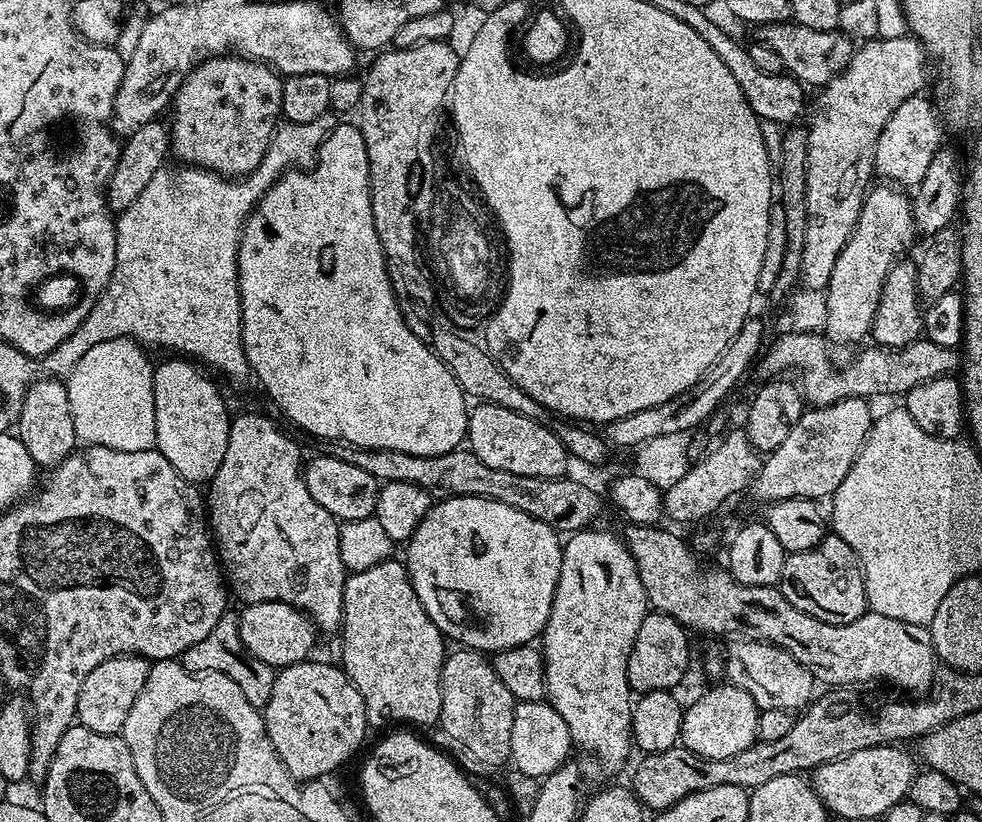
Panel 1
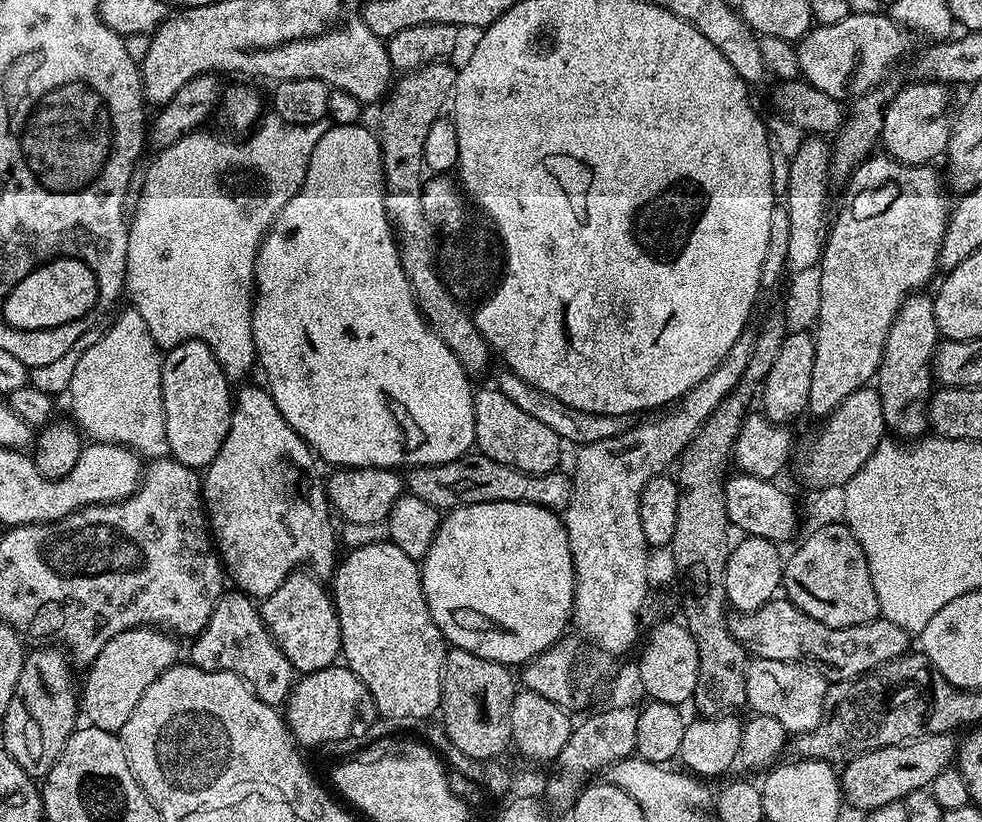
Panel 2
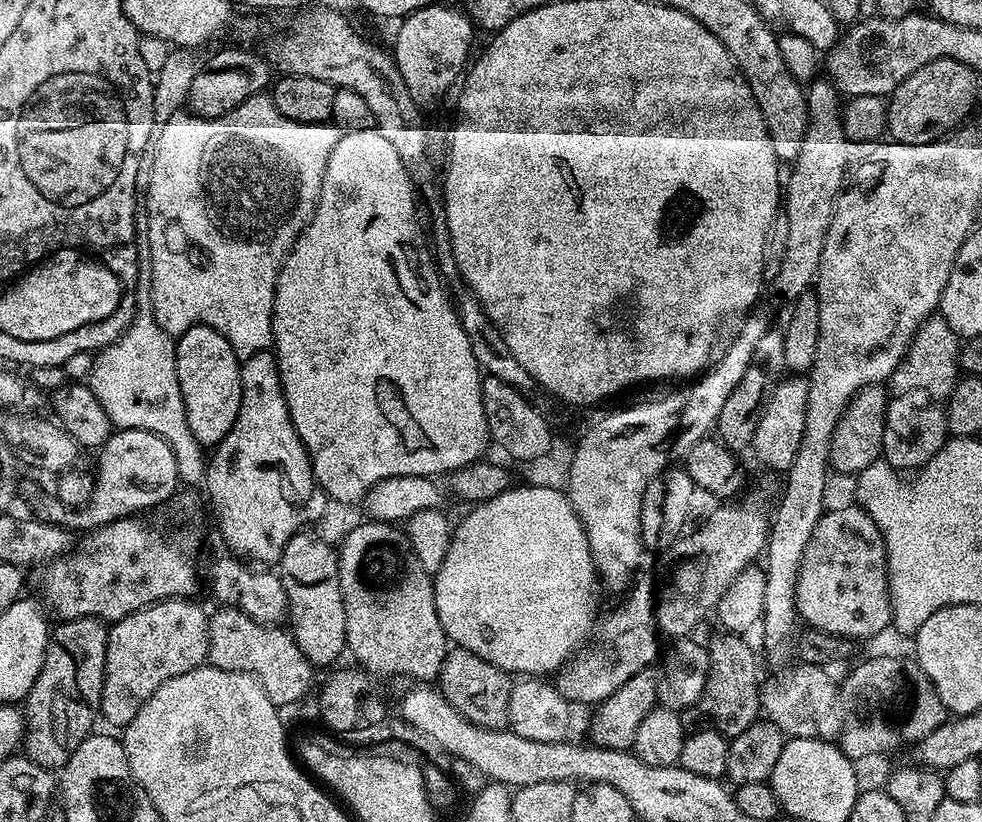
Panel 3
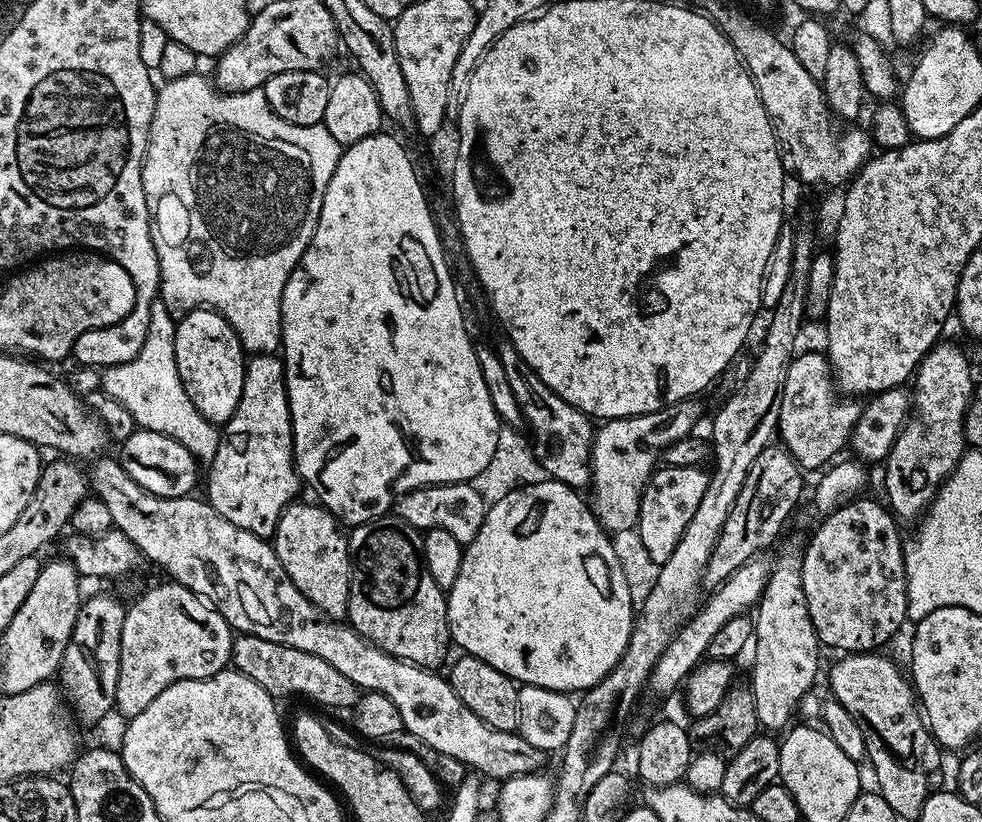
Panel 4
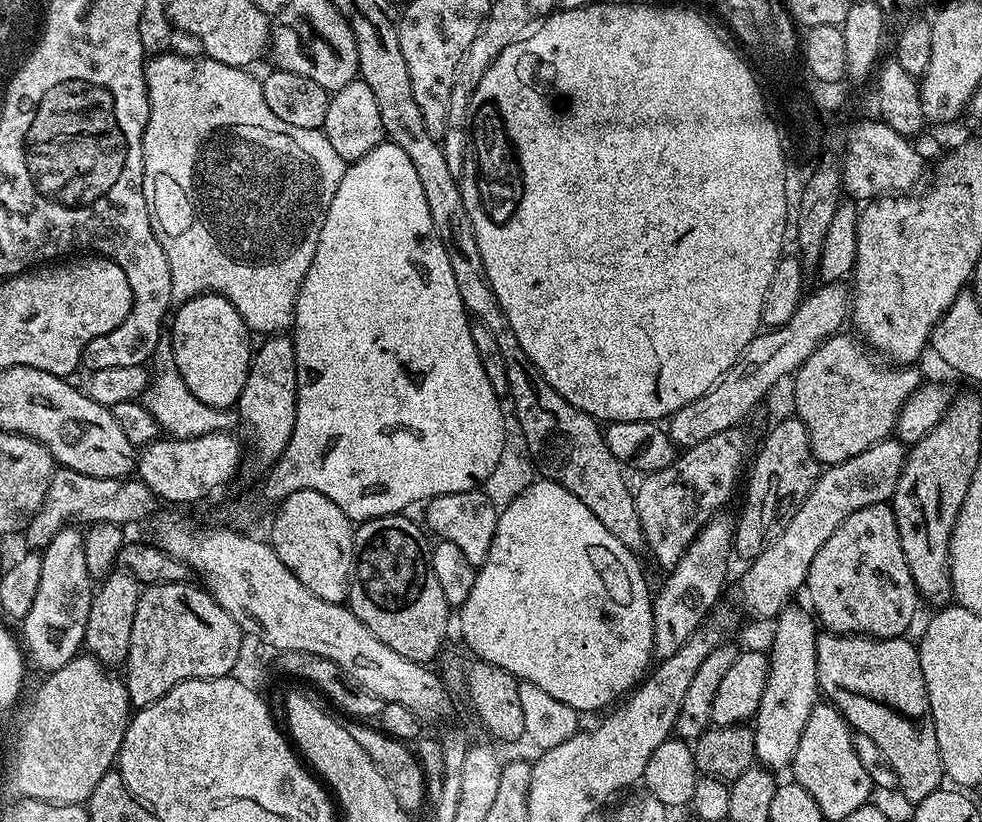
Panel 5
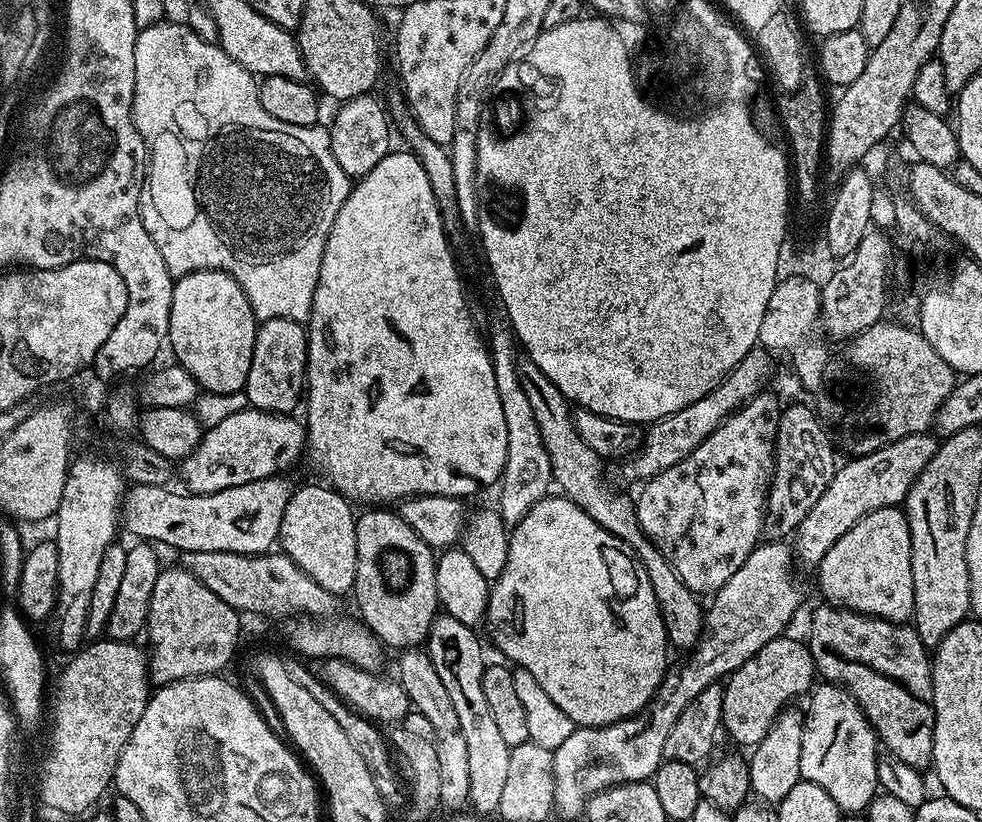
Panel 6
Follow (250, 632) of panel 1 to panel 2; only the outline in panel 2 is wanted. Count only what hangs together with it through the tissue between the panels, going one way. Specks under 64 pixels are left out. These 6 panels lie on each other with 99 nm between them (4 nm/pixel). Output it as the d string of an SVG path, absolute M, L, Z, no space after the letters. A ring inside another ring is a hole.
M297 570L274 590L274 594L263 597L259 605L260 617L268 627L274 642L290 658L293 669L297 673L317 672L323 668L331 668L341 659L340 619L331 591L320 584L311 571Z

